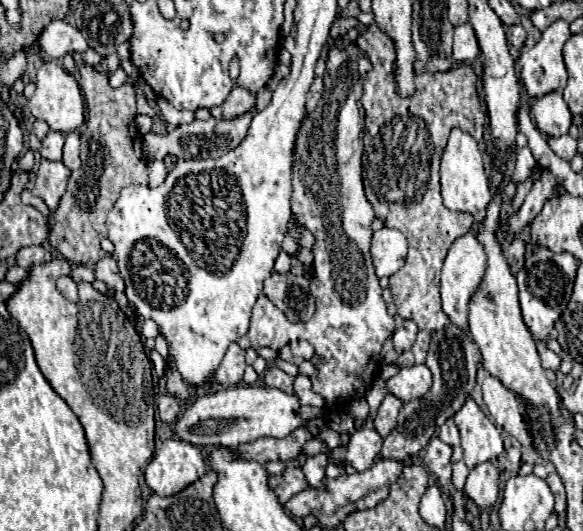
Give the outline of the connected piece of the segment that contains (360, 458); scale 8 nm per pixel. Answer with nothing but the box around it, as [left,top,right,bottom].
[332,427,384,471]

